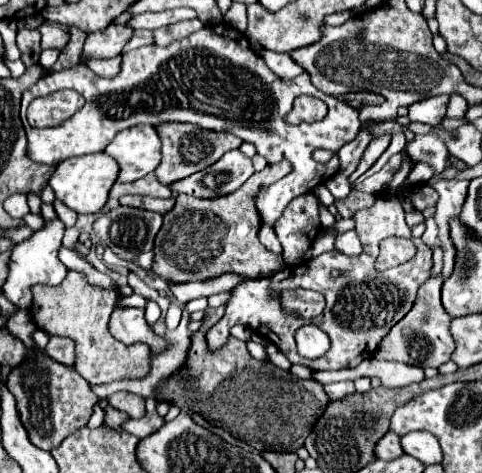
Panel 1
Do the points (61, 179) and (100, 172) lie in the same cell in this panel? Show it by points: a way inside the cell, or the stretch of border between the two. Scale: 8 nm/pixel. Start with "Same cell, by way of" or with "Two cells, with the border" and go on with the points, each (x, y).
Same cell, by way of (82, 181)

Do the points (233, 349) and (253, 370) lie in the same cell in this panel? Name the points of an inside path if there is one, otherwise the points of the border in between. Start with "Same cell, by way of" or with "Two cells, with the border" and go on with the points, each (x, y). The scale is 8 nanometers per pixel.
Same cell, by way of (244, 359)

